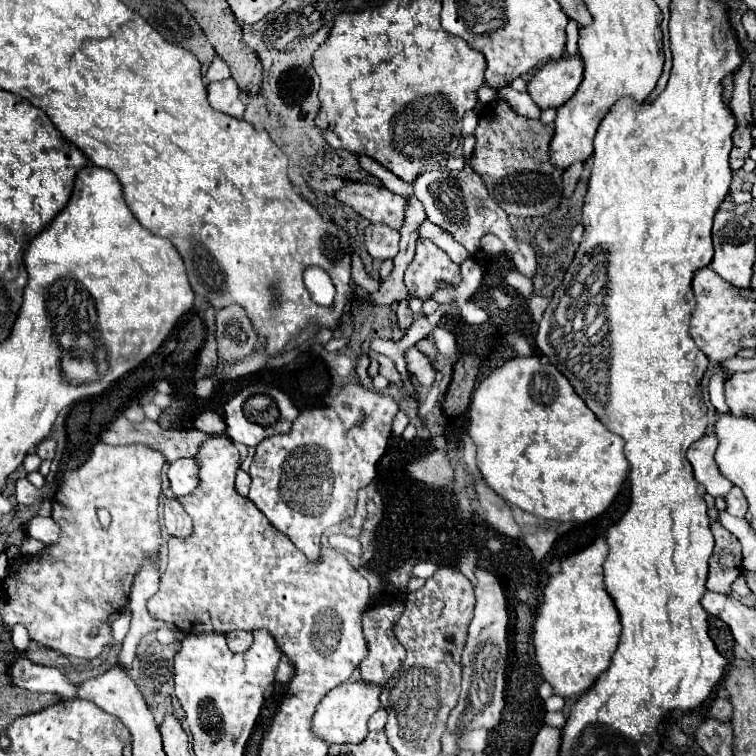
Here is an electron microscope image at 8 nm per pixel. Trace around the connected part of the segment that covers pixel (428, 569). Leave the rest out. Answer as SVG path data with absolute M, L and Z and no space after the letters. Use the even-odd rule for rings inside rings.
M422 561L422 563L418 563L418 565L414 567L412 575L414 575L414 577L424 577L424 579L428 579L438 567L442 567L442 563L438 563L438 561Z

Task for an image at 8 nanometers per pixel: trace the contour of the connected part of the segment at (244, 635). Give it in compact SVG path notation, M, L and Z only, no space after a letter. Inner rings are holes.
M232 631L226 635L226 639L228 639L228 647L236 653L248 651L252 645L252 633L248 633L248 631Z

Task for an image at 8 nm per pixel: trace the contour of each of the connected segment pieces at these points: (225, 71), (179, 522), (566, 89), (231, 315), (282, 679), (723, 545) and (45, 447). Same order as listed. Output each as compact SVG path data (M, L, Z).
M214 57L210 67L208 67L208 73L206 73L206 79L208 81L222 81L222 79L228 79L230 77L230 69L228 65L220 59L220 57Z
M176 497L164 499L164 525L174 537L188 537L192 533L192 521Z
M566 55L560 61L548 61L528 81L528 93L538 107L560 107L582 83L584 63L580 55Z
M228 305L216 313L216 343L222 361L234 363L246 359L256 341L258 335L254 325L240 305Z
M282 657L280 659L280 665L276 669L276 681L278 683L288 683L292 679L292 673L294 673L294 667L292 663L288 661L288 657Z
M718 521L710 523L712 535L716 539L714 553L710 557L710 571L706 589L714 593L732 593L730 585L742 573L742 551L738 539L726 531Z
M44 439L38 447L36 447L36 455L42 459L52 459L56 451L56 441L54 439Z

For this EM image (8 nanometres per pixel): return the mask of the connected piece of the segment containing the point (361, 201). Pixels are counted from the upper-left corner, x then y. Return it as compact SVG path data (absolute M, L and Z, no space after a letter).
M348 181L344 189L334 193L334 199L352 207L356 213L360 213L372 223L384 223L392 229L402 227L406 199L390 193L384 187Z

